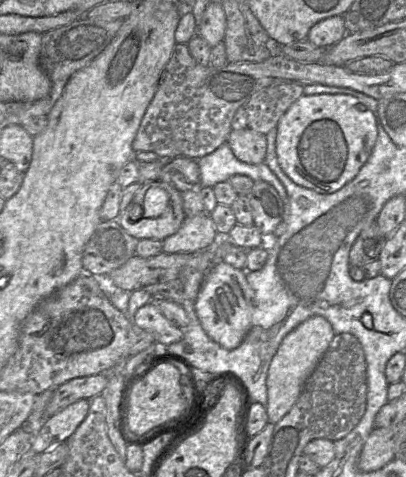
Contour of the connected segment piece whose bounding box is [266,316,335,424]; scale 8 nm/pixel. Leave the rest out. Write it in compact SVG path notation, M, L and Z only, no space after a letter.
M312 316L283 338L271 361L266 380L268 423L278 423L291 410L334 336L331 324L324 317Z

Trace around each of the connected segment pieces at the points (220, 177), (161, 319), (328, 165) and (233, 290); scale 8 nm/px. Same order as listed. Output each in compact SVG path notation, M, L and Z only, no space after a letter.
M224 143L219 146L215 151L210 154L205 155L204 157L197 160L197 164L200 169L200 185L201 187L214 187L219 182L227 182L228 179L236 174L241 174L248 176L252 180L263 180L265 182L270 183L278 192L280 198L283 202L283 219L282 221L287 221L290 215L290 201L287 196L287 192L285 187L279 180L279 178L275 175L273 171L265 164L248 164L245 162L239 161L235 155L233 154L228 143Z
M151 303L136 311L133 324L135 327L150 332L154 336L155 342L161 343L163 346L179 342L183 338L183 332L172 325Z
M304 94L277 124L277 161L295 184L330 194L356 177L369 158L377 136L375 115L358 98L347 94Z
M225 261L216 263L206 275L194 309L210 339L227 350L237 348L252 326L255 309L255 294L247 282L246 270L236 269Z

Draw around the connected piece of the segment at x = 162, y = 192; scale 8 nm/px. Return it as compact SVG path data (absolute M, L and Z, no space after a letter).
M162 181L144 182L126 209L119 213L117 220L129 235L139 241L141 239L162 241L175 234L186 217L183 211L181 193Z

